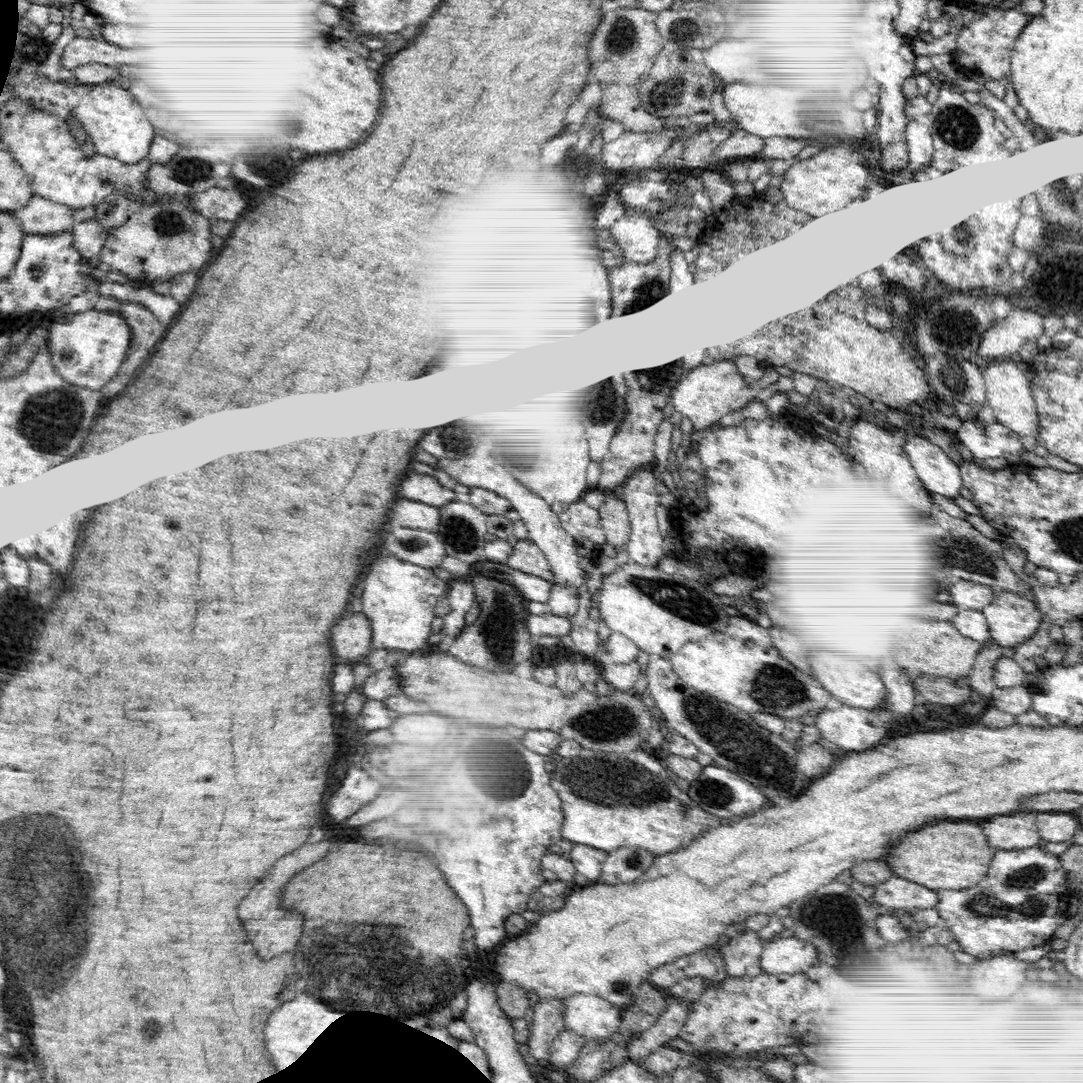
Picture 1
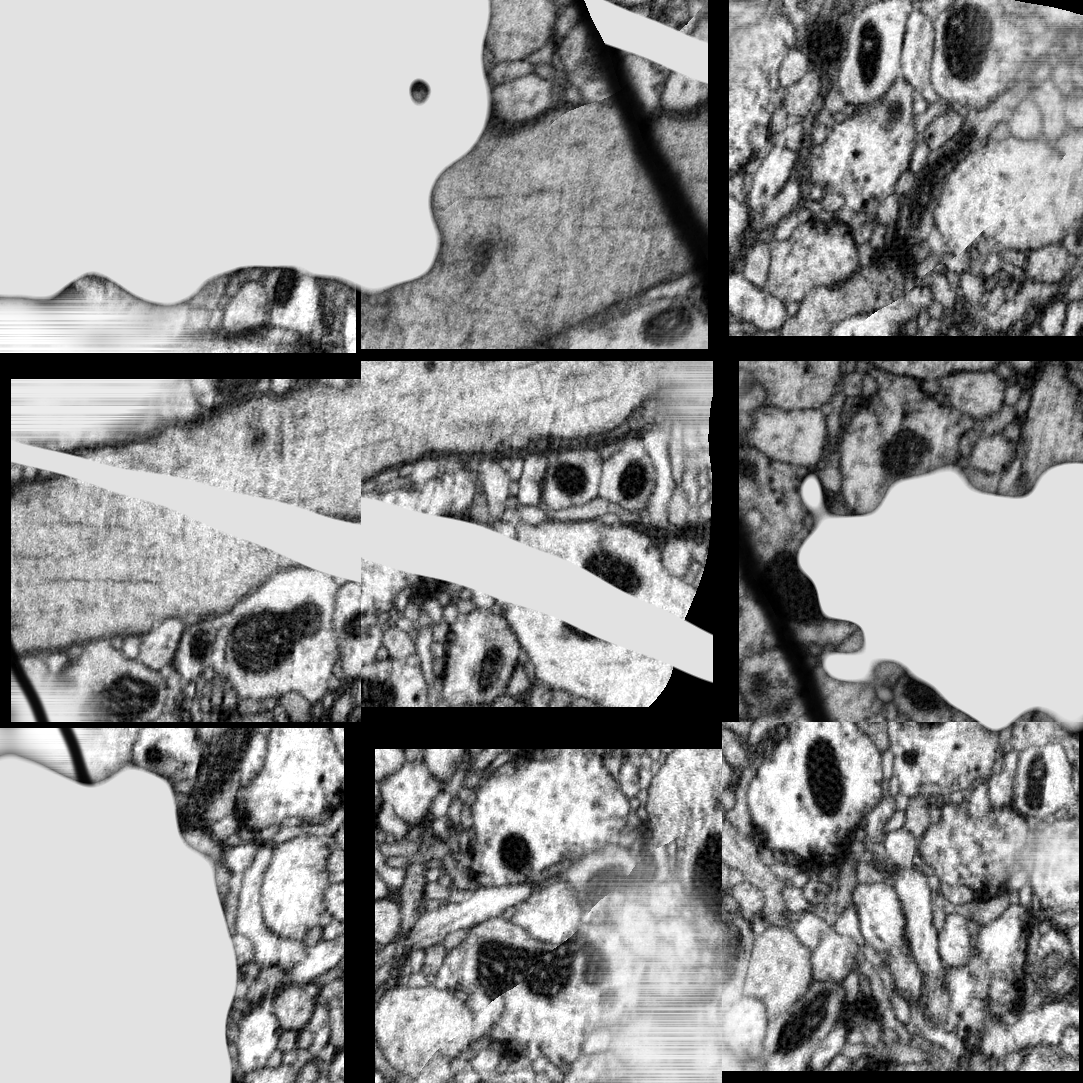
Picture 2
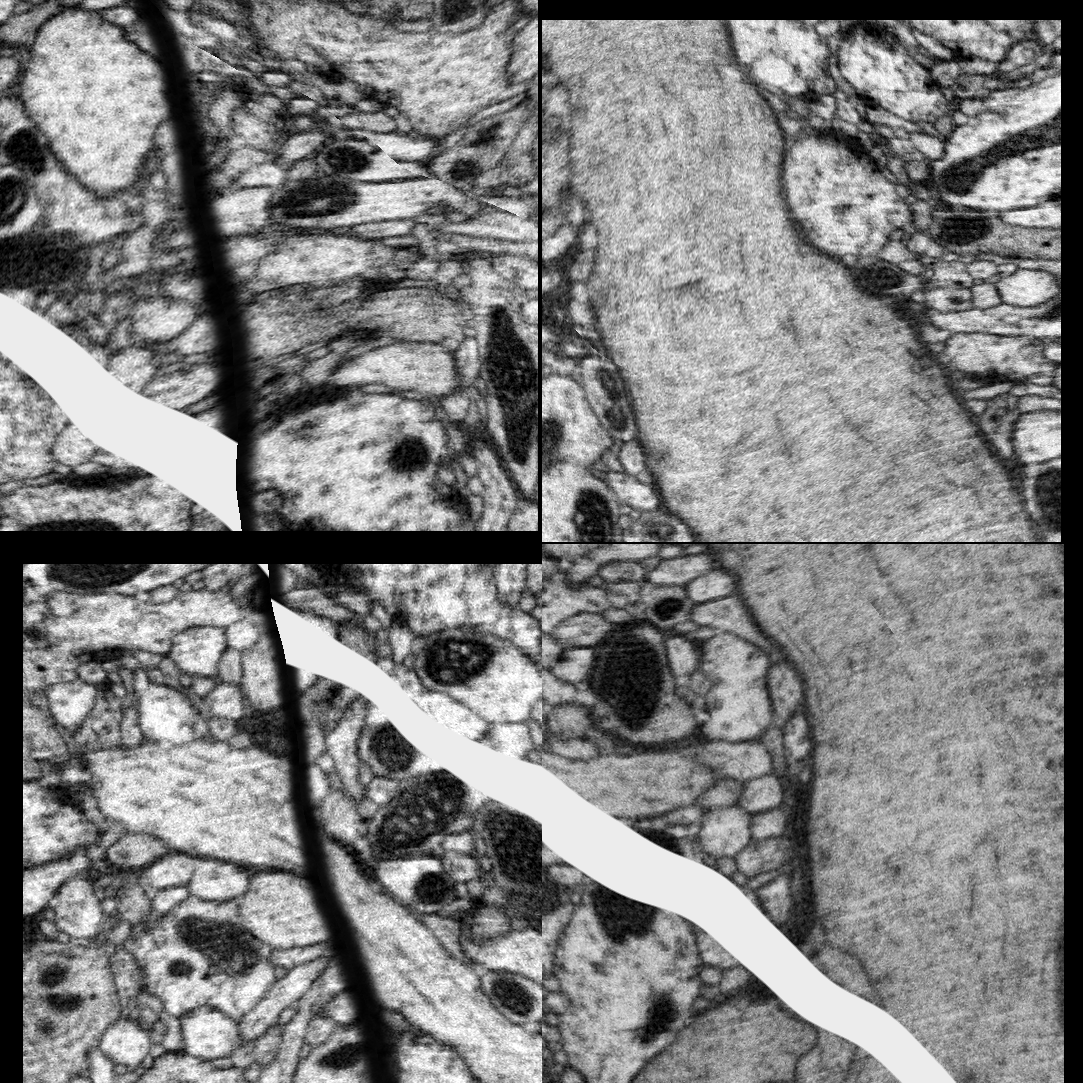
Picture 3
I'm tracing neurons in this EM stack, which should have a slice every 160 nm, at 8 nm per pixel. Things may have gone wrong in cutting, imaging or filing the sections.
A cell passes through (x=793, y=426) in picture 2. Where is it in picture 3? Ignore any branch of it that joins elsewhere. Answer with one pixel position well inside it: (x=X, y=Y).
(x=208, y=1035)

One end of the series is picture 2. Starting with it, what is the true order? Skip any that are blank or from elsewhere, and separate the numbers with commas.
2, 1, 3

